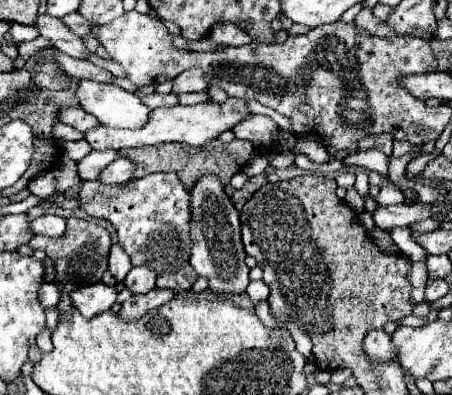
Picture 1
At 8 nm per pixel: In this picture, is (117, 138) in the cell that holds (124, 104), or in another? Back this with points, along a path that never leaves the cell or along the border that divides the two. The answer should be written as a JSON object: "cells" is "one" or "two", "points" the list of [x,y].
{"cells":"two","points":[[99,124],[111,128],[139,129],[143,124],[146,124],[147,118],[149,117],[151,110]]}

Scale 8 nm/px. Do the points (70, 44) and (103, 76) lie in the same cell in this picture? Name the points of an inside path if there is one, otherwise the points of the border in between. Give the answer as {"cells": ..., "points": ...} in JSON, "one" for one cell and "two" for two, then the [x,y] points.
{"cells":"two","points":[[55,51],[65,53],[66,55],[69,55],[70,57],[76,59],[88,60]]}

